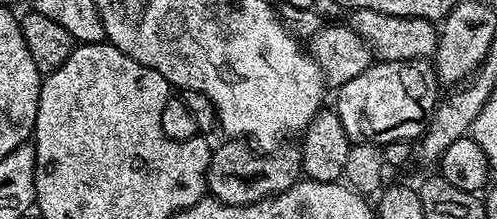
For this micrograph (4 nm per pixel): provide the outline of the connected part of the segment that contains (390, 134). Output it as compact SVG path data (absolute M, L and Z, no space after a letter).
M377 60L362 75L339 86L334 102L336 114L346 127L348 140L381 147L395 141L415 142L424 134L438 104L436 70L427 60Z

